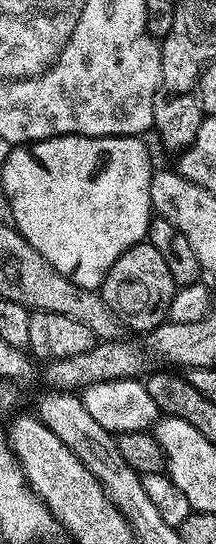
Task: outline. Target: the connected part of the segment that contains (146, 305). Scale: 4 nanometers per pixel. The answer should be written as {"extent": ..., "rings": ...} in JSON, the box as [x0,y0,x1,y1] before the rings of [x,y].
{"extent":[99,242,178,334],"rings":[[[142,242],[127,250],[107,270],[107,278],[101,284],[99,293],[106,306],[117,316],[127,329],[134,328],[134,333],[144,334],[152,328],[166,323],[172,298],[178,292],[178,284],[171,278],[171,270],[167,270],[167,262],[159,255],[159,250],[148,242]]]}

